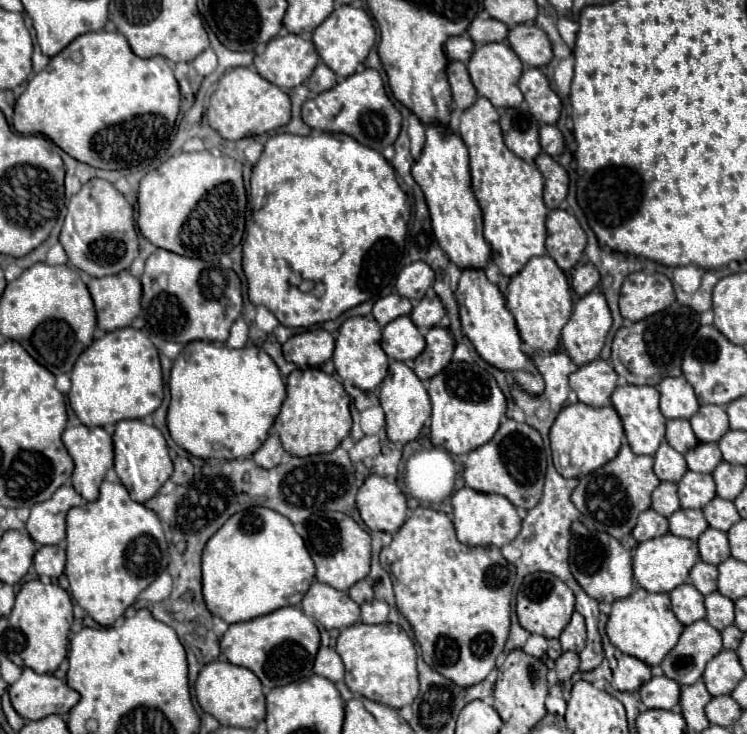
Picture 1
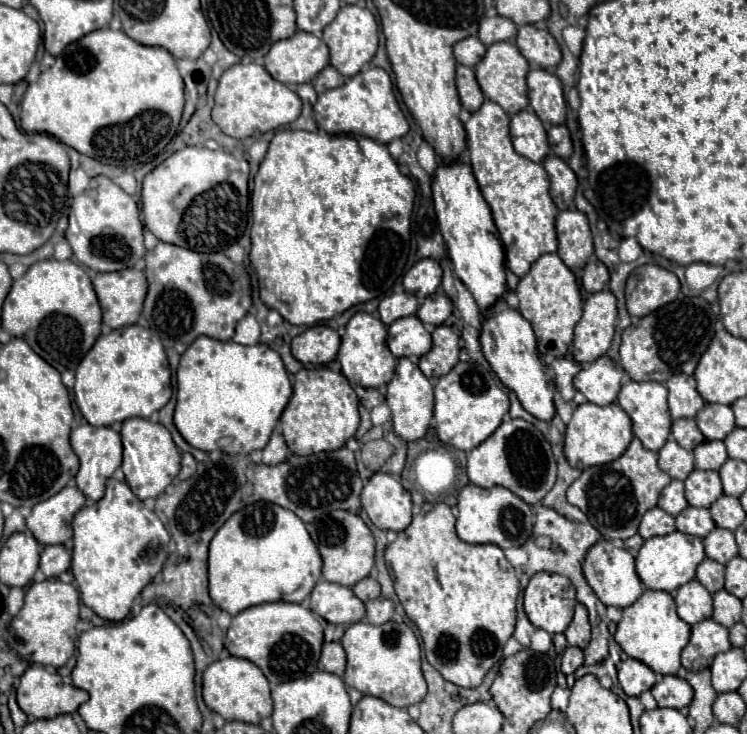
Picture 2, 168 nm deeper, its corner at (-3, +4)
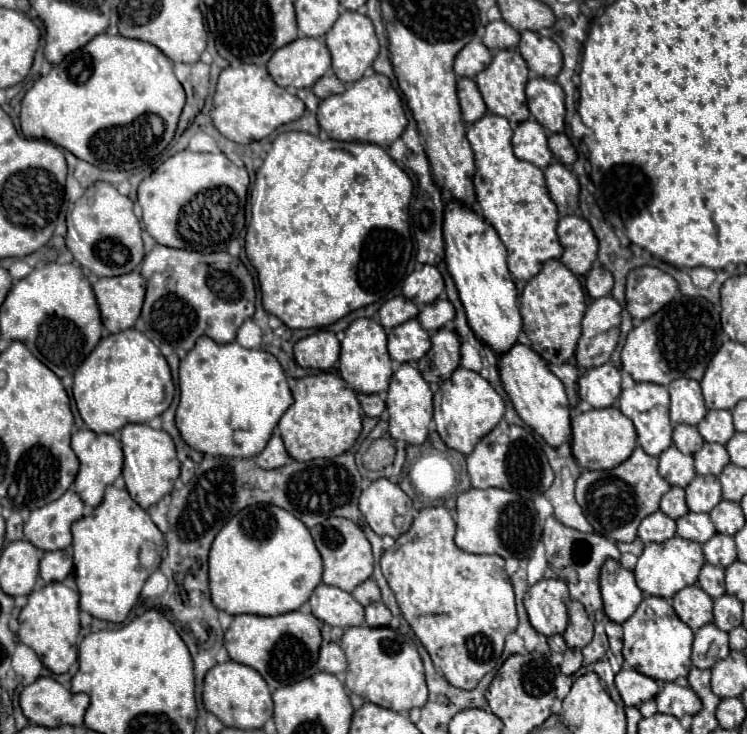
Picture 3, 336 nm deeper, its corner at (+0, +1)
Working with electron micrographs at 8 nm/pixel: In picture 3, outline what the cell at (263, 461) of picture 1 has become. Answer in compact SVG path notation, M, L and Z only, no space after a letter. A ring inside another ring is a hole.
M273 434L271 440L267 442L265 450L255 458L255 462L257 462L257 466L261 466L261 468L265 468L265 470L279 468L279 466L287 464L287 462L289 462L289 454L287 454L287 450L285 450L285 446L283 446L281 436Z

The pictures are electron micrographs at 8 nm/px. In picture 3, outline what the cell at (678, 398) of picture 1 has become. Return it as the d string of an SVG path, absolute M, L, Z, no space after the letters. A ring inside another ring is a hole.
M677 378L669 384L669 394L671 394L671 422L673 424L695 426L707 414L697 380Z

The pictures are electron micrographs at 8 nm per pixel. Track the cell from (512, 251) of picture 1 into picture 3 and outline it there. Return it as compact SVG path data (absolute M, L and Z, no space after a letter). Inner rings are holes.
M487 112L467 130L467 140L475 154L475 196L483 218L497 230L509 254L509 272L517 280L533 278L543 262L559 258L563 246L557 238L557 206L549 198L543 172L531 162L517 160L511 150L509 120Z

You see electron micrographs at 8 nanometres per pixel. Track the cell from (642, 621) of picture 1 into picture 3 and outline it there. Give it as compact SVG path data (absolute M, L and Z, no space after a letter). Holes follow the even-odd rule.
M645 596L635 614L623 622L623 658L637 672L661 680L673 682L679 676L687 676L691 668L691 644L693 630L679 620L669 600L659 596Z

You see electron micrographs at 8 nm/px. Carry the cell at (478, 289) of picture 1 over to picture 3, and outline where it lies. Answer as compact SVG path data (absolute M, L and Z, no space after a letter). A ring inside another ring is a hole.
M517 342L503 352L499 356L499 378L521 420L541 434L549 446L561 446L563 442L571 440L569 402L565 388L561 380L547 368L543 358L531 350L531 346Z

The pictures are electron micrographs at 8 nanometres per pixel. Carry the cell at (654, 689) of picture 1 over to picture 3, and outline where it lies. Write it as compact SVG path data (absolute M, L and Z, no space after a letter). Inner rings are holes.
M667 682L663 690L655 696L657 708L663 714L671 714L675 718L681 718L685 714L697 714L701 710L699 696L689 686L679 686L675 682Z

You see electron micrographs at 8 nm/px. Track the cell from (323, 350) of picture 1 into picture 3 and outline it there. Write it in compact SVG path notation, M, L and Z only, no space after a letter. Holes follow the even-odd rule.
M317 330L295 344L295 362L301 368L329 370L339 358L339 340L329 330Z

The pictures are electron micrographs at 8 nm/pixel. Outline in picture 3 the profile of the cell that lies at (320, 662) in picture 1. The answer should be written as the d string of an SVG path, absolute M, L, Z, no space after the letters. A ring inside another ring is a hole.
M323 644L320 647L317 659L317 672L329 672L329 674L341 674L347 668L345 654L339 644Z

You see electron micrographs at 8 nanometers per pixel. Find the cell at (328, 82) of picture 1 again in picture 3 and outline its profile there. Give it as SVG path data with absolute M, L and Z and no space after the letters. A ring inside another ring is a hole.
M327 72L323 78L319 78L317 82L315 82L315 86L313 86L313 92L315 92L315 96L317 98L327 98L327 96L331 96L331 94L341 94L341 92L345 92L345 88L347 88L347 84L343 84L333 72Z

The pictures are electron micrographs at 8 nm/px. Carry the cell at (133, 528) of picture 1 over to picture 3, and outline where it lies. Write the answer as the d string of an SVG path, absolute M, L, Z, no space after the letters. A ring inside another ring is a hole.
M107 486L103 502L89 516L73 522L71 532L75 580L81 594L79 608L99 620L115 624L123 622L151 574L149 568L141 566L141 546L151 540L157 548L163 548L165 538L161 530L153 524L149 514L129 496L127 490Z

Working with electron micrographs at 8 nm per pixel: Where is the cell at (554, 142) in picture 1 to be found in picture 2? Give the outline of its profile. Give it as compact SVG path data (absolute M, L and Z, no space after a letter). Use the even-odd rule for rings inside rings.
M566 125L550 127L548 129L548 141L550 141L550 149L554 155L560 155L562 159L570 159L572 139L570 139L570 131L566 129Z

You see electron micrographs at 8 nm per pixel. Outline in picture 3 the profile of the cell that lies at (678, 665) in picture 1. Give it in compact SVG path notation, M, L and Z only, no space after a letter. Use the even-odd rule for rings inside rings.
M705 624L695 632L691 654L691 662L695 668L699 670L711 668L727 656L729 656L729 642L725 630L719 630L715 624Z

